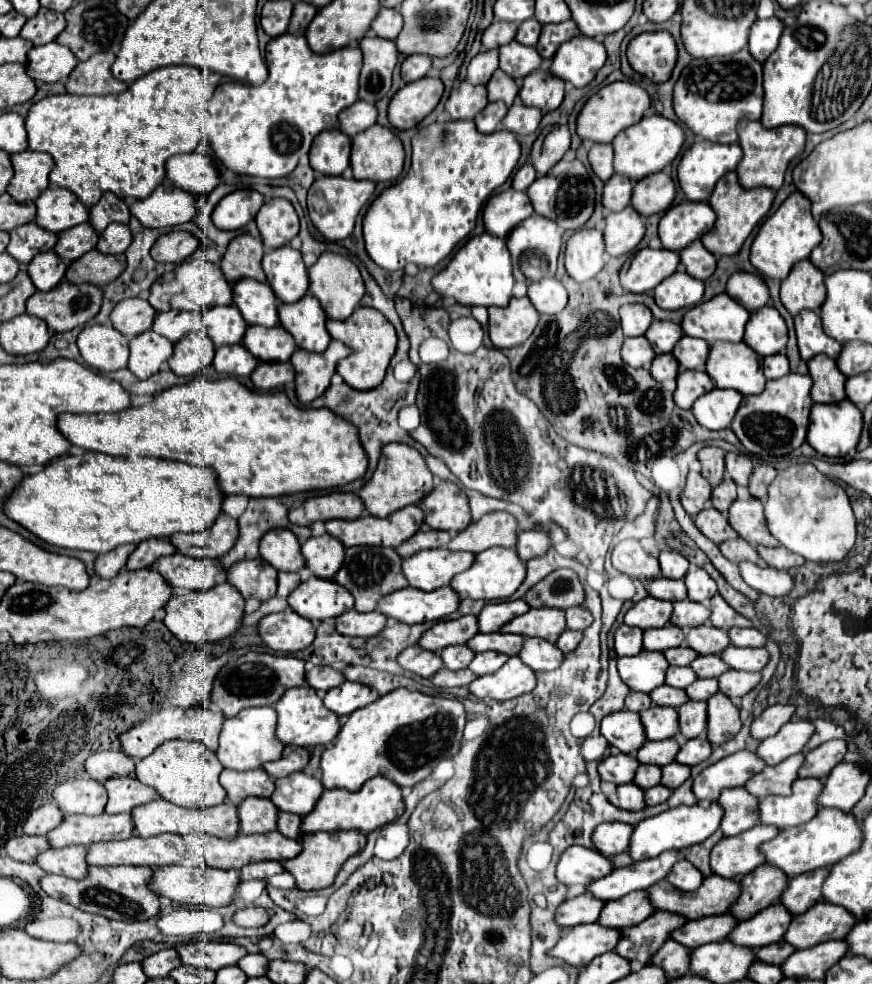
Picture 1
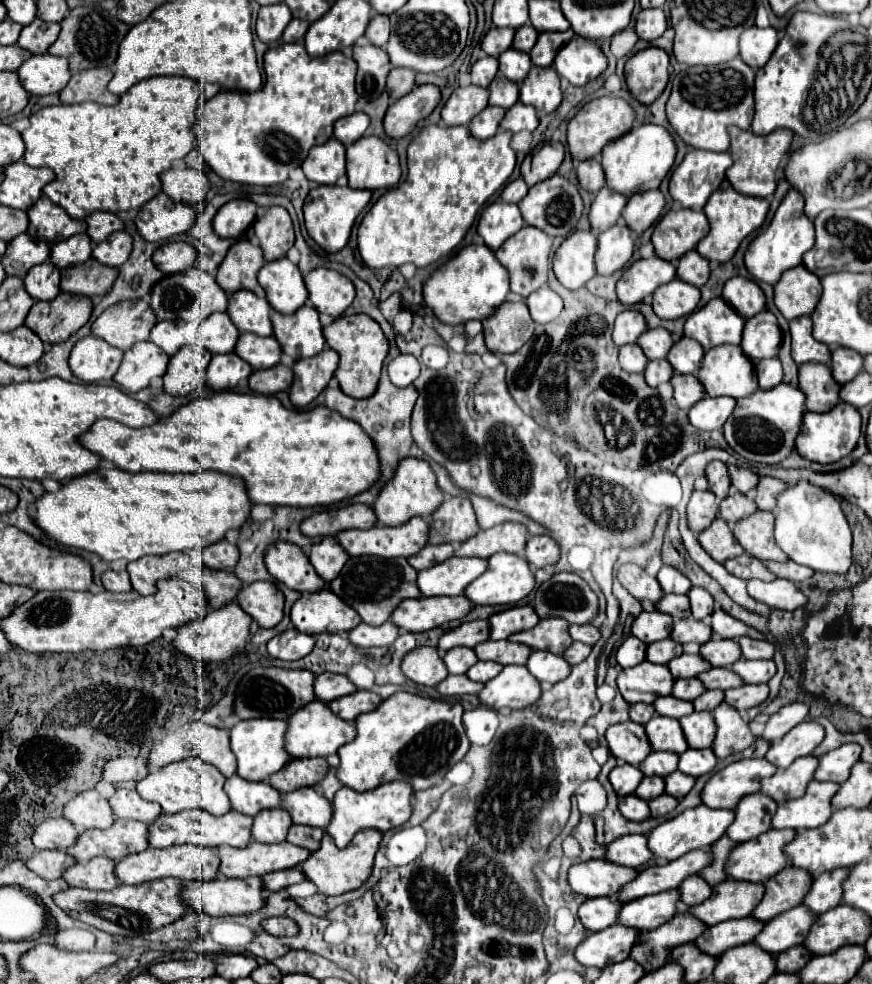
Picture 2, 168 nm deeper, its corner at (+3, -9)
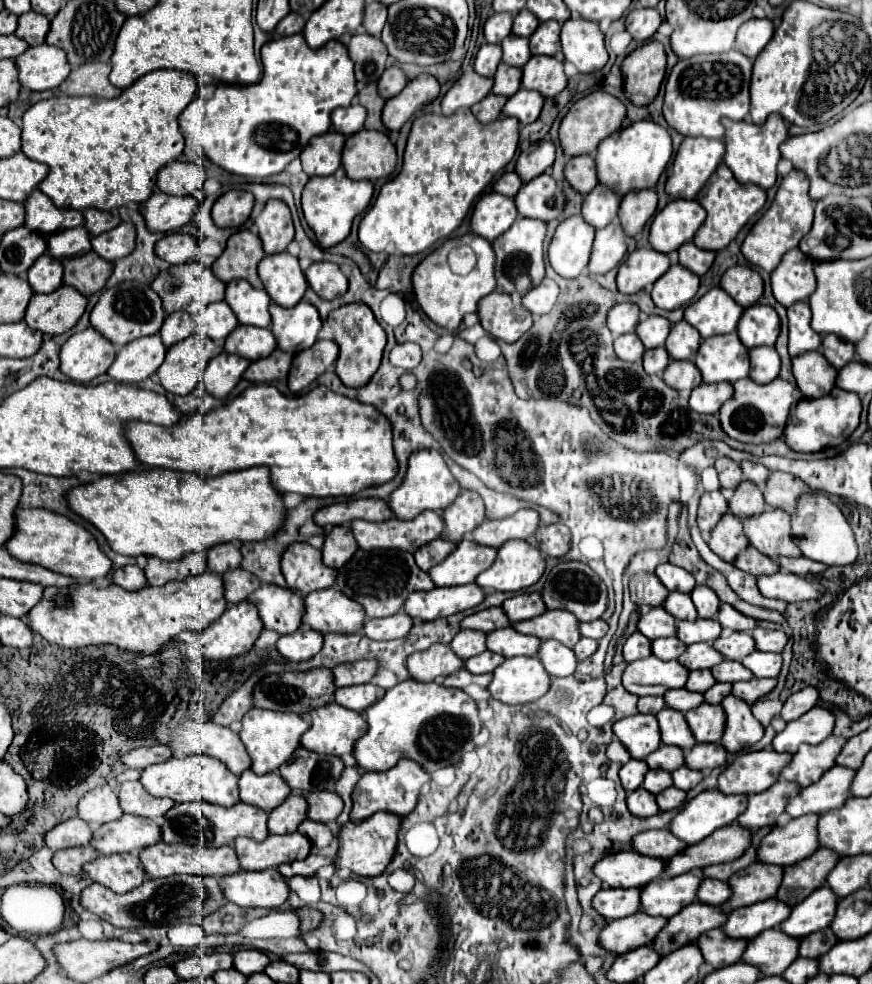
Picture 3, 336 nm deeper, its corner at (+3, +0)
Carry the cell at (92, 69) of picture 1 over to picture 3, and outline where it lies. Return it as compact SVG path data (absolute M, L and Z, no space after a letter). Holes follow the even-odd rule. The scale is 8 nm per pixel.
M84 63L68 75L68 79L60 85L60 91L64 95L92 95L106 99L118 97L122 91L110 83L108 75L108 63Z

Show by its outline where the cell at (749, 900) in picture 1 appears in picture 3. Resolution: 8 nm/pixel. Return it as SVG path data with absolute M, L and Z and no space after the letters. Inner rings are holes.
M828 849L814 851L812 857L802 859L800 863L788 865L784 869L784 879L780 883L780 889L776 893L776 899L794 907L804 897L808 897L814 889L824 885L828 871L832 871L832 865L836 865L838 857L836 853Z

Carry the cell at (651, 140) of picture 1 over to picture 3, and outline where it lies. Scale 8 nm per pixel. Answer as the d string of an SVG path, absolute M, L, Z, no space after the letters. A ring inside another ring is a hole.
M636 121L630 127L616 131L606 137L596 151L596 171L598 181L606 187L612 187L618 195L626 195L634 189L656 187L658 177L666 169L672 157L672 139L670 133L654 121Z

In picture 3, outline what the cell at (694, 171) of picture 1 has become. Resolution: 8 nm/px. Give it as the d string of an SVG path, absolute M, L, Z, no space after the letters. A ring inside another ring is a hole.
M686 137L674 157L666 193L674 199L696 199L700 187L718 169L724 157L724 143L706 137Z

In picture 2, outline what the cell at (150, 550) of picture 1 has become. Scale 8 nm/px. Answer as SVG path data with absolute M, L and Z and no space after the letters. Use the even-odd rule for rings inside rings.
M172 552L168 556L144 556L144 560L136 560L126 566L132 588L140 594L154 594L158 580L174 578L188 568L190 556L184 552Z

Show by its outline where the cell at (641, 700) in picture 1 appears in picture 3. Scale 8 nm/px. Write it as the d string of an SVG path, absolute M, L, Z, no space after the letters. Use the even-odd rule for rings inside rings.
M640 697L640 699L638 699L638 711L640 711L640 713L656 715L664 705L666 705L666 703L664 703L662 697Z

